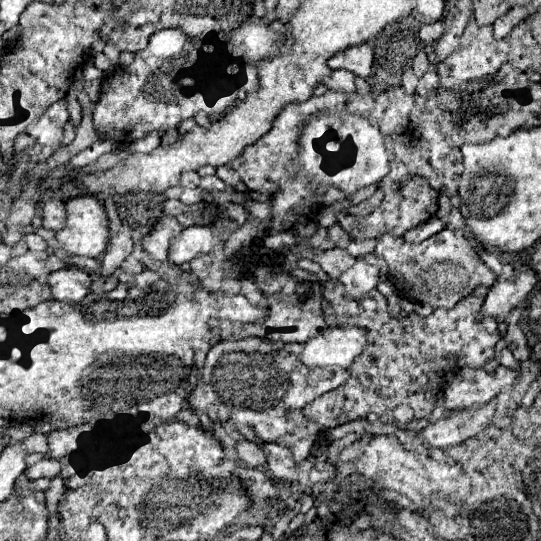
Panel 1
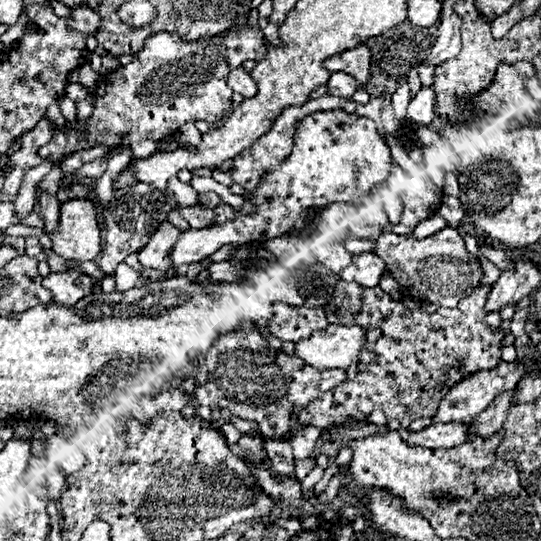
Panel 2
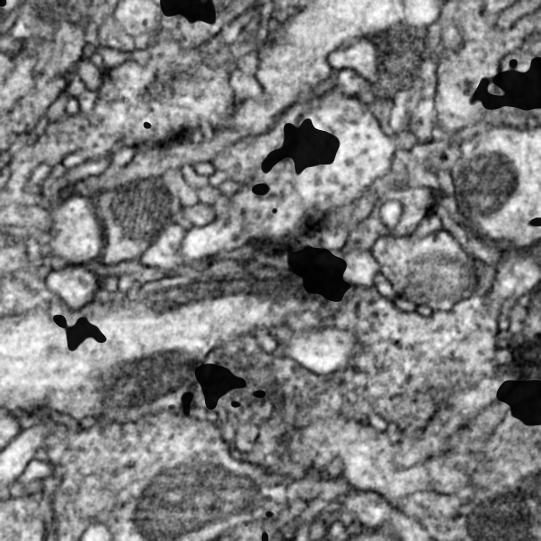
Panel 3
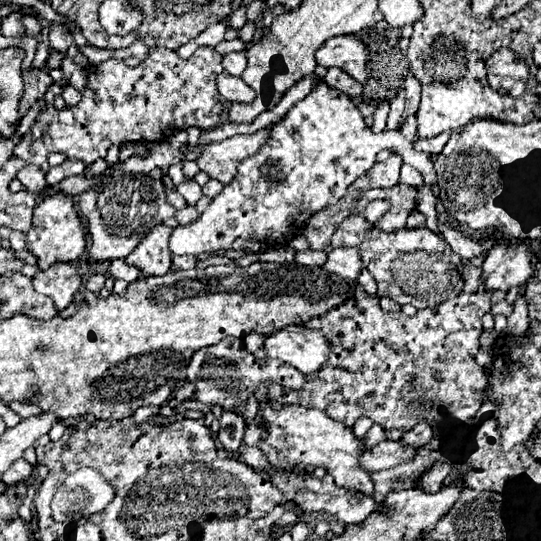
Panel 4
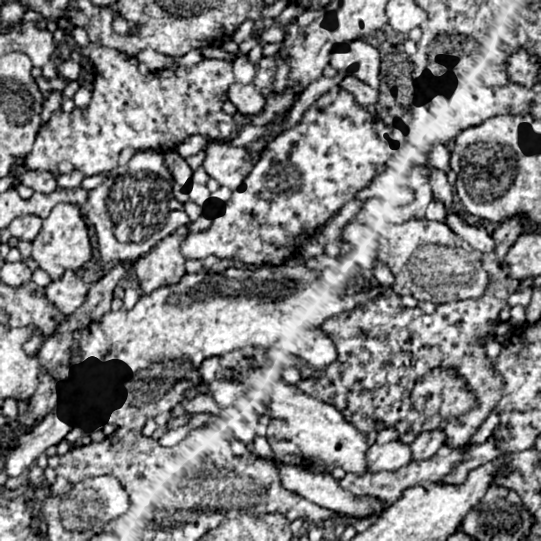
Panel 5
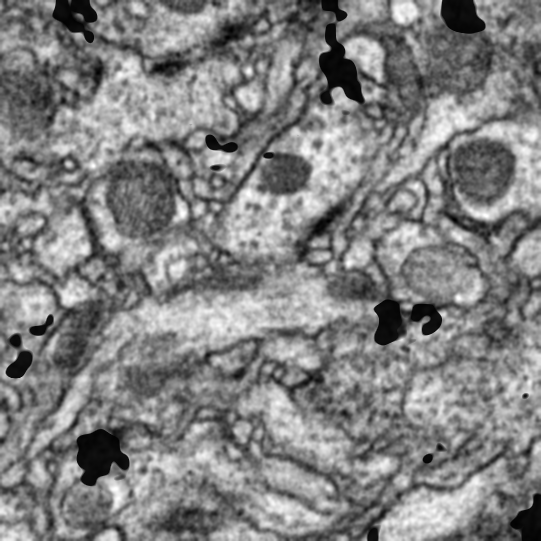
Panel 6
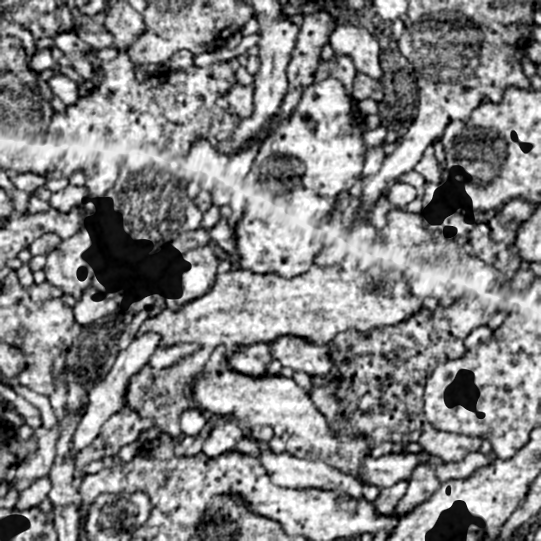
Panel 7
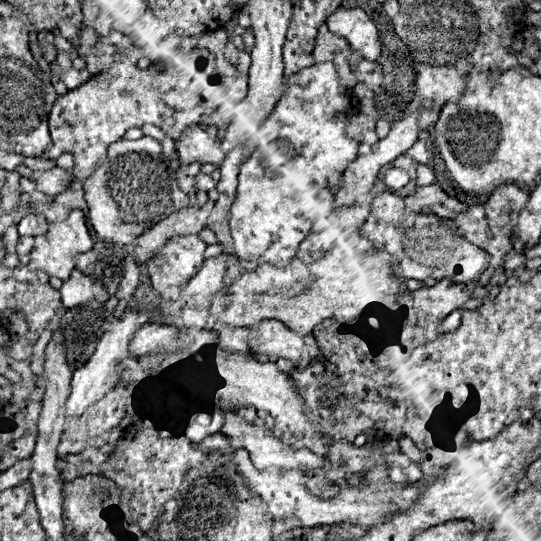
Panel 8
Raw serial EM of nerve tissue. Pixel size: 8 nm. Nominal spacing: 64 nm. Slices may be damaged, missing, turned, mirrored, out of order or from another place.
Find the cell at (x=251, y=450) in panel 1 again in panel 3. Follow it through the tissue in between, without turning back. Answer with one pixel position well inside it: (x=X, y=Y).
(x=247, y=433)

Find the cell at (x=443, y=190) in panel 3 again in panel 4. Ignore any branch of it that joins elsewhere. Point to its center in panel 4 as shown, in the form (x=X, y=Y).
(x=322, y=147)

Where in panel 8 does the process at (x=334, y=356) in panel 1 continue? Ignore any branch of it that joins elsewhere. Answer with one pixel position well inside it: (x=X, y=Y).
(x=271, y=337)

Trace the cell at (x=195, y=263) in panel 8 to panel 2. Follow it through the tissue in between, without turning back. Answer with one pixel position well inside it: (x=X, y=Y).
(x=158, y=254)

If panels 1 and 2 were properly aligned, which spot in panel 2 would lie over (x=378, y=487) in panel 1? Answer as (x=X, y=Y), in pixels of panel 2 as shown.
(x=381, y=485)

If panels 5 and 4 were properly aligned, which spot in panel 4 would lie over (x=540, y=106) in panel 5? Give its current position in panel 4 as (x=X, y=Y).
(x=522, y=110)

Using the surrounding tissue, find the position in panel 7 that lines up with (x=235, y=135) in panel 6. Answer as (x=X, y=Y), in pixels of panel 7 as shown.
(x=231, y=137)

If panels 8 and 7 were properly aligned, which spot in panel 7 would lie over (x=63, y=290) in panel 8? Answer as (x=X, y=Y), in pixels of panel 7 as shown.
(x=77, y=309)

